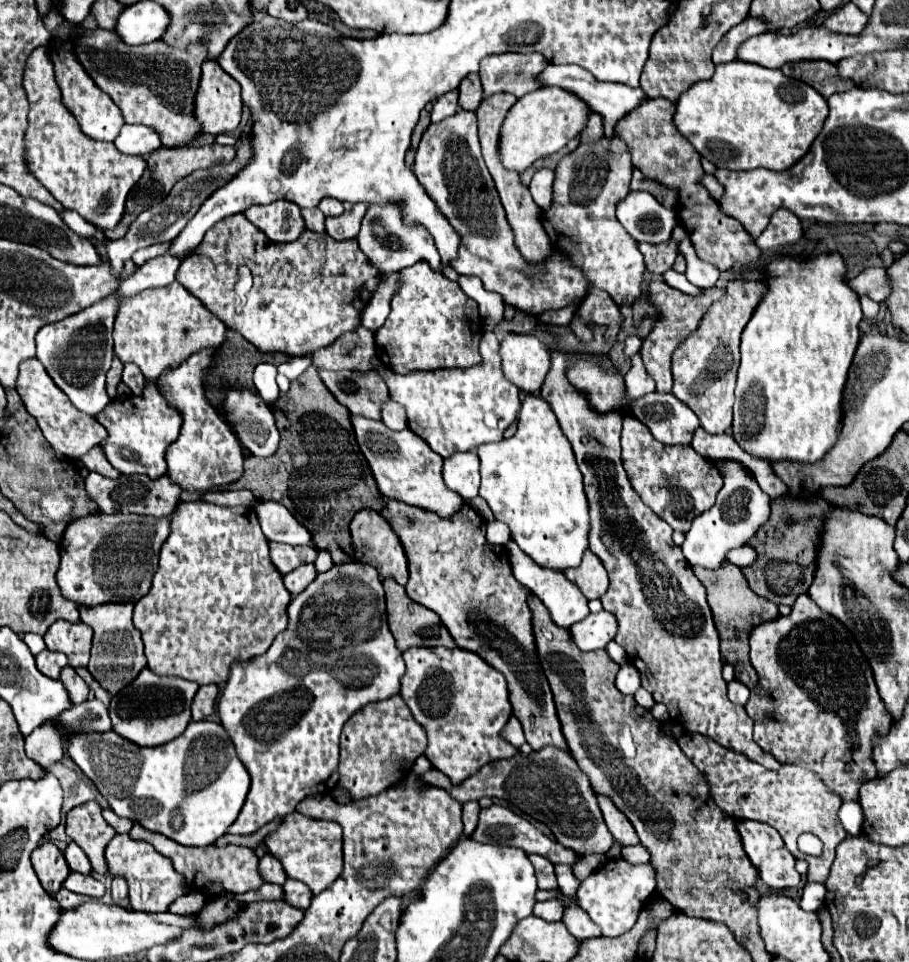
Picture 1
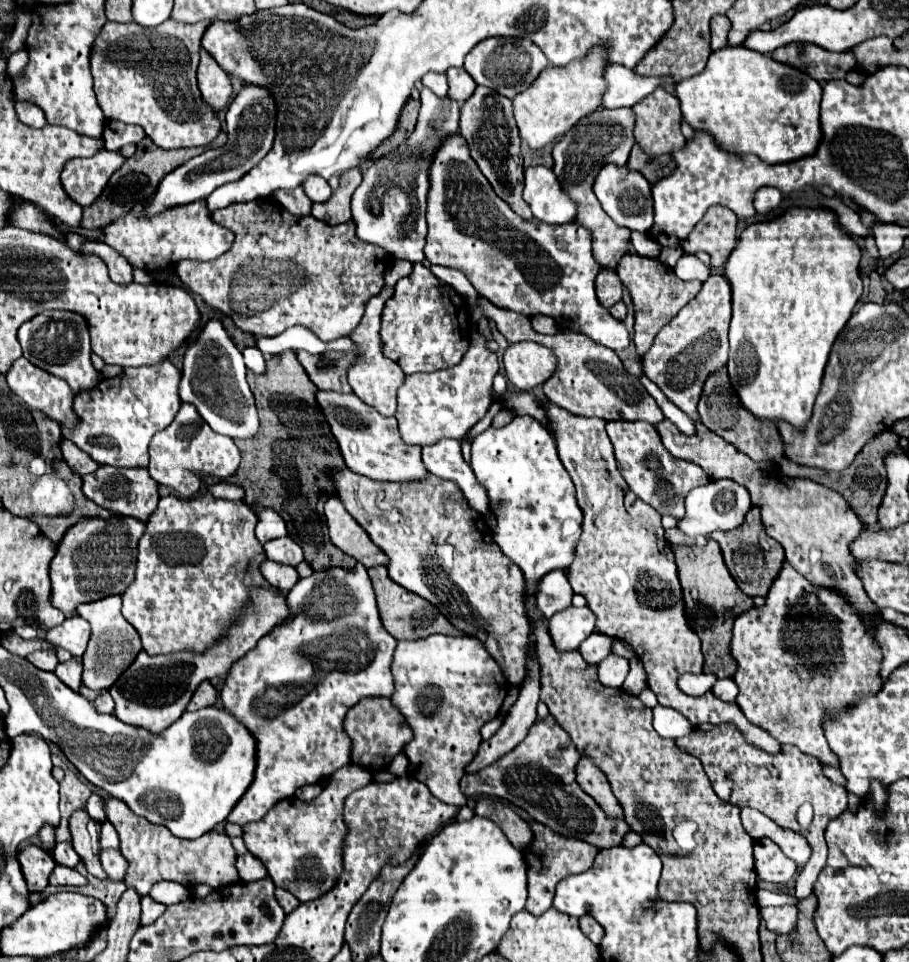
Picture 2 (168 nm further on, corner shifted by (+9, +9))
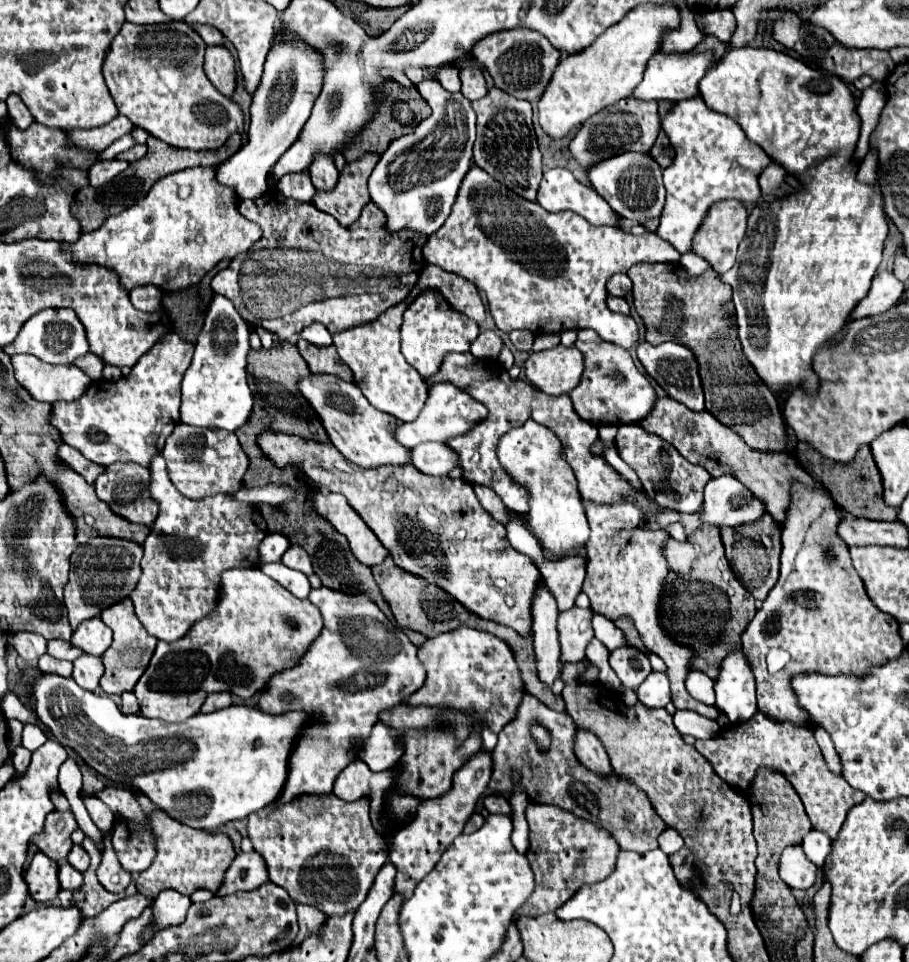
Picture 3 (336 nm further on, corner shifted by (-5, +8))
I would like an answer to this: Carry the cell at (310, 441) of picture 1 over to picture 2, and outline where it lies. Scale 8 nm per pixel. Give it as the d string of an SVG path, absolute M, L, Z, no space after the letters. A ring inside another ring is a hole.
M294 352L276 354L262 376L248 370L248 384L256 398L260 432L250 440L236 440L242 462L228 482L246 490L244 502L248 506L254 502L260 508L274 508L286 520L288 534L304 548L304 558L314 570L332 566L354 568L354 558L342 554L342 550L330 542L324 520L324 502L328 496L336 494L328 470L346 468L342 452L338 452L338 442L334 442L334 434L330 434L326 420L292 424L292 414L322 414L314 400L318 388L306 378L306 370L302 370Z

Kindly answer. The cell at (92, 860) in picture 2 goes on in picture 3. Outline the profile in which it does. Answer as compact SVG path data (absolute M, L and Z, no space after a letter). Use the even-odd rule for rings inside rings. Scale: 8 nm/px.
M104 833L104 853L102 853L102 863L98 867L98 879L100 883L110 891L110 893L122 893L132 881L132 875L122 869L112 845L110 845L110 835Z

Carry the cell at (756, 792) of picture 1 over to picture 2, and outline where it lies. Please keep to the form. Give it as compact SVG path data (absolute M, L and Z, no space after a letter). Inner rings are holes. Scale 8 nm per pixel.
M730 724L696 726L688 736L678 738L676 746L680 750L700 758L700 762L714 786L714 792L724 802L730 802L740 808L744 808L744 806L756 808L762 814L766 814L768 818L772 818L780 828L790 828L808 840L808 844L812 848L812 856L796 878L796 896L800 900L806 898L812 892L814 880L818 880L820 870L826 866L824 830L834 818L838 818L846 810L846 788L830 782L822 774L820 762L816 758L800 752L796 746L782 744L780 754L776 754L776 756L766 754L764 750L758 750L758 748L750 746L748 742L744 742L740 732L736 730L736 726L730 726ZM804 802L810 802L814 808L814 820L812 820L810 828L802 828L796 822L796 812Z

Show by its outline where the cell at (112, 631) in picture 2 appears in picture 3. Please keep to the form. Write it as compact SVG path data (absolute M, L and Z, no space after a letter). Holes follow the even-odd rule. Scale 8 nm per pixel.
M122 599L120 603L114 603L112 607L104 609L100 617L114 631L114 641L106 649L106 653L102 655L106 671L100 679L100 687L108 695L122 695L126 691L132 691L134 685L138 683L138 679L142 677L142 673L146 671L146 667L150 663L150 657L154 653L154 647L156 647L156 639L138 621L138 617L134 613L134 605L132 605L130 599Z

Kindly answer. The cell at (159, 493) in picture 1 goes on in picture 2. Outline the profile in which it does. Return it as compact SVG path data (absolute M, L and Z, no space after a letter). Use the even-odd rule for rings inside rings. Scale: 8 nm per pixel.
M100 466L96 472L82 476L84 494L96 502L98 506L112 510L120 516L132 516L142 522L150 518L150 514L158 506L158 484L150 478L146 468L116 468L116 466Z

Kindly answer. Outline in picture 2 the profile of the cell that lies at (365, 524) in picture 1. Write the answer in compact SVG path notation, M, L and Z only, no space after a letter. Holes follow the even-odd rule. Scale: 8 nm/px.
M338 496L328 498L324 514L328 520L330 540L334 546L338 546L342 552L362 562L366 568L372 568L378 564L388 566L390 560L386 558L386 554L370 540L366 530L362 530L362 526L354 522L354 518L342 506L342 500Z

